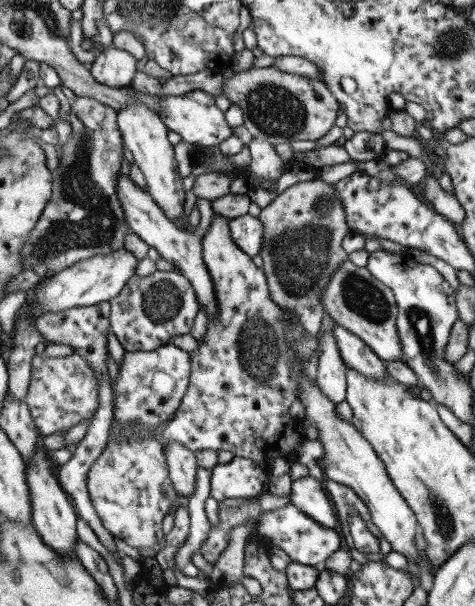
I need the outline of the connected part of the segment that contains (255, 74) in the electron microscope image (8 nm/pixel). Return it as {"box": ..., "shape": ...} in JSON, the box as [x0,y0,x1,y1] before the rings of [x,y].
{"box":[220,65,337,146],"shape":[[[272,65],[246,70],[233,72],[225,79],[220,94],[242,108],[242,125],[256,133],[259,139],[272,146],[292,141],[316,141],[334,125],[337,101],[322,81],[281,72]]]}

